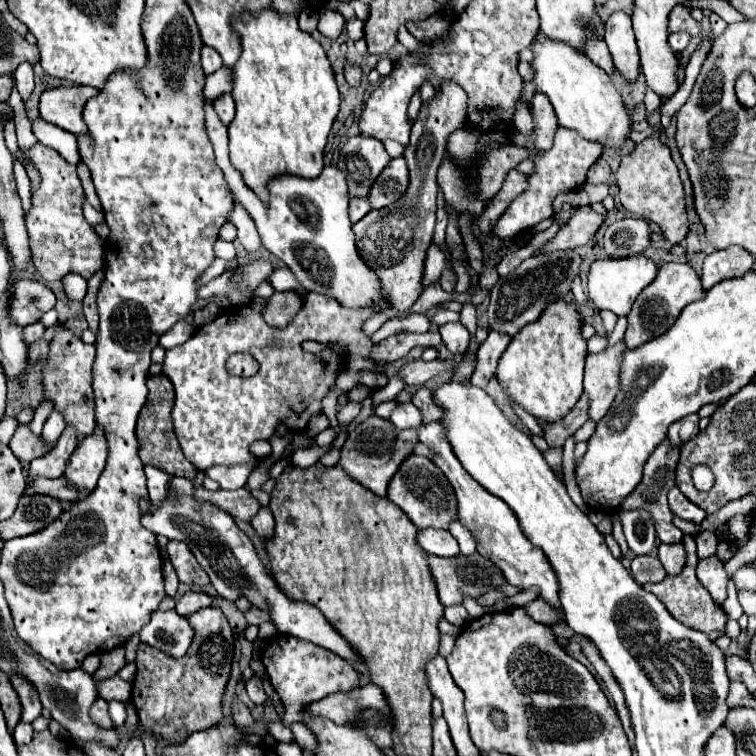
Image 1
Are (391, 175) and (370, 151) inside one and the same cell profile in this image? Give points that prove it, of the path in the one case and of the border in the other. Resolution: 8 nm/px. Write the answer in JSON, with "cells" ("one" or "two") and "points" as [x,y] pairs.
{"cells":"two","points":[[367,199],[374,182],[393,159]]}

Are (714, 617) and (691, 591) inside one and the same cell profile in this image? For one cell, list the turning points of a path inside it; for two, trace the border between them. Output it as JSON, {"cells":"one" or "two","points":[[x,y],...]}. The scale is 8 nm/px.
{"cells":"one","points":[[702,605]]}

